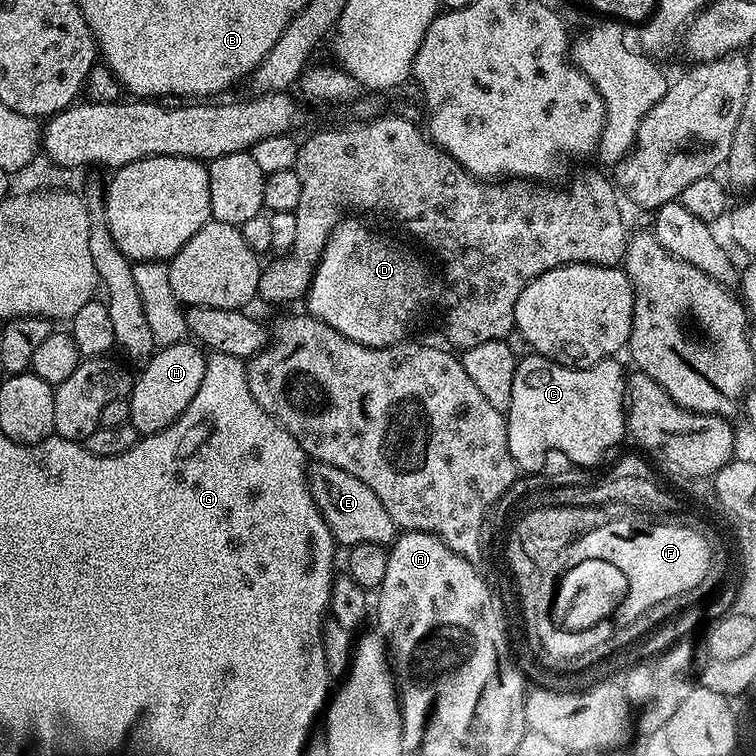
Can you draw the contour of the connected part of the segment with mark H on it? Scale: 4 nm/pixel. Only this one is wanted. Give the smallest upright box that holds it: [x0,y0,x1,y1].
[128,343,208,436]

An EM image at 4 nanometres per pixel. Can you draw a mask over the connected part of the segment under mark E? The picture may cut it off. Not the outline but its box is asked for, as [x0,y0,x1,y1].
[306,463,398,550]

